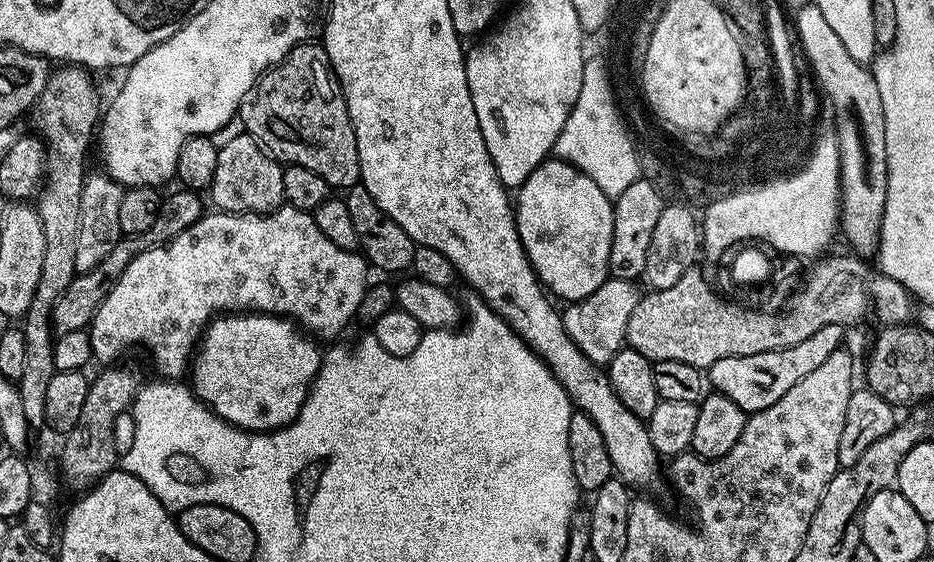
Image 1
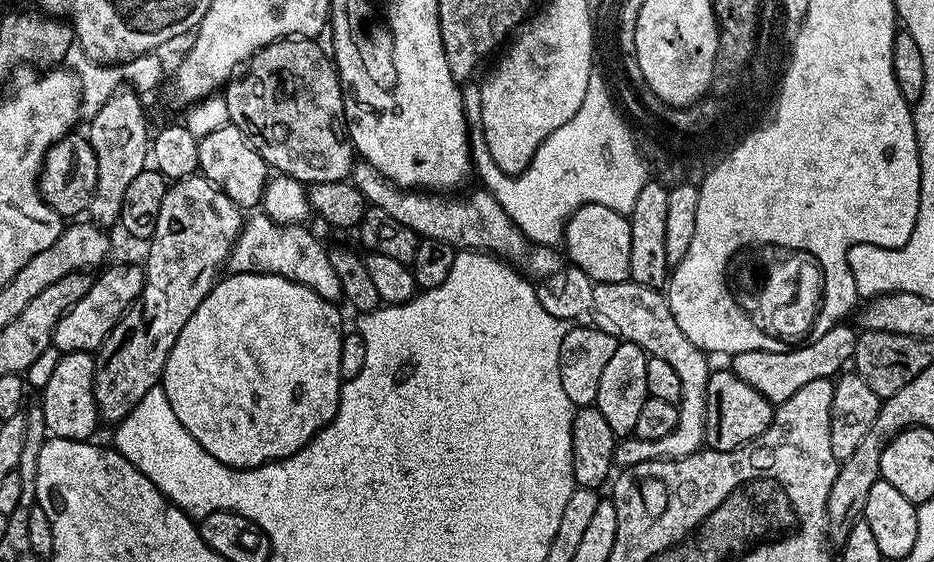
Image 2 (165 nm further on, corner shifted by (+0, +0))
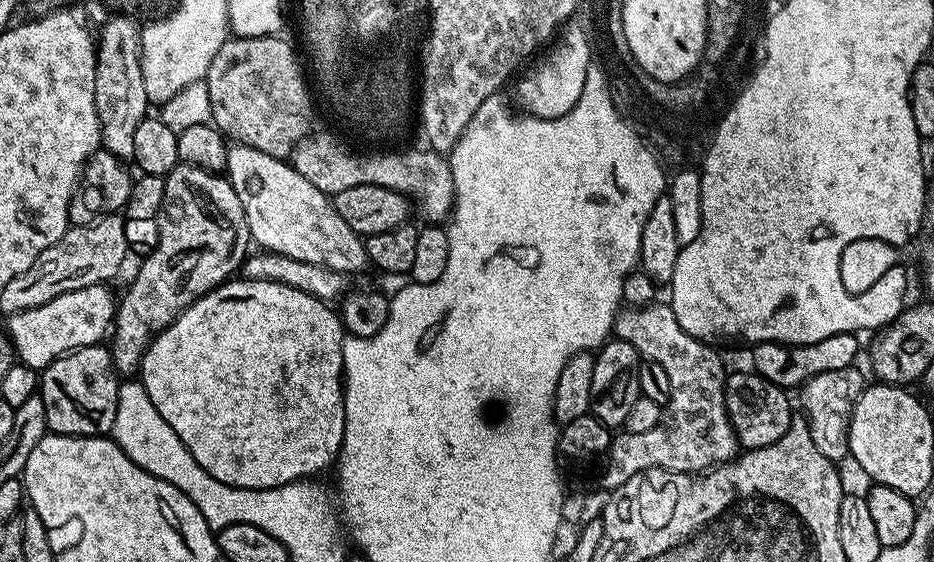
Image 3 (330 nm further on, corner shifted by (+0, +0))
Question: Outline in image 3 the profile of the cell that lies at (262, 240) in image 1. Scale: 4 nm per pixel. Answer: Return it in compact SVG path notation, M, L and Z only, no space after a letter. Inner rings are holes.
M107 283L86 286L82 290L70 290L70 294L58 294L42 306L11 313L7 317L6 336L11 341L19 363L37 370L49 368L59 356L86 346L100 344L109 335L114 324L117 297Z

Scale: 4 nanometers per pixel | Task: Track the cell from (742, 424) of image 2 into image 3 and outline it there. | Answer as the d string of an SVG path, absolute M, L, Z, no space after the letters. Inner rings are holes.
M755 371L736 372L724 381L724 393L726 394L726 414L730 418L730 426L736 435L737 445L741 449L751 450L770 446L770 442L778 442L782 434L790 426L794 409L788 401L789 393L785 389L774 386L766 378L757 376Z

